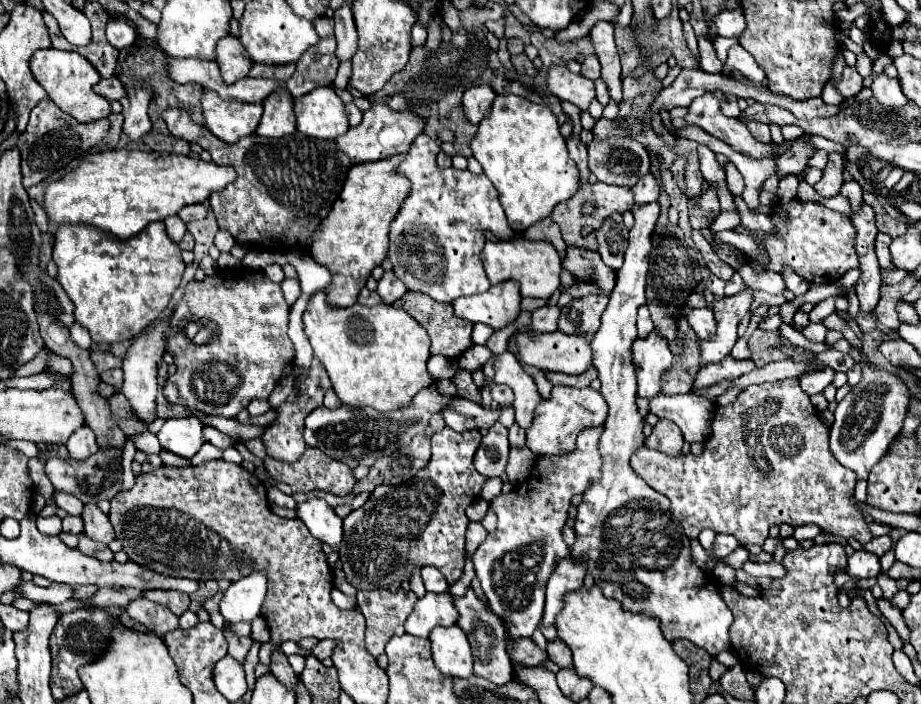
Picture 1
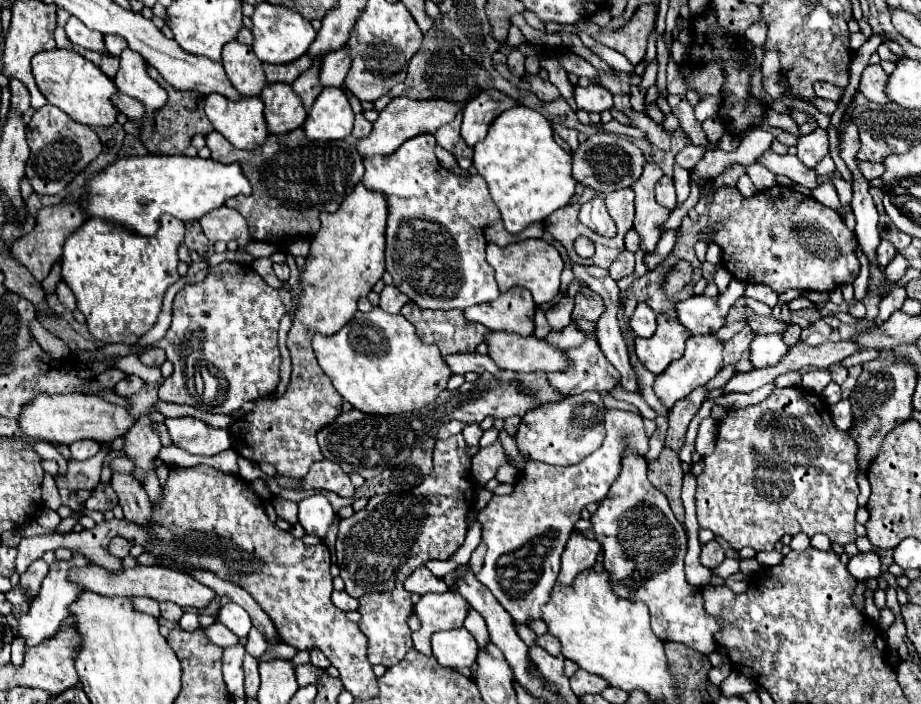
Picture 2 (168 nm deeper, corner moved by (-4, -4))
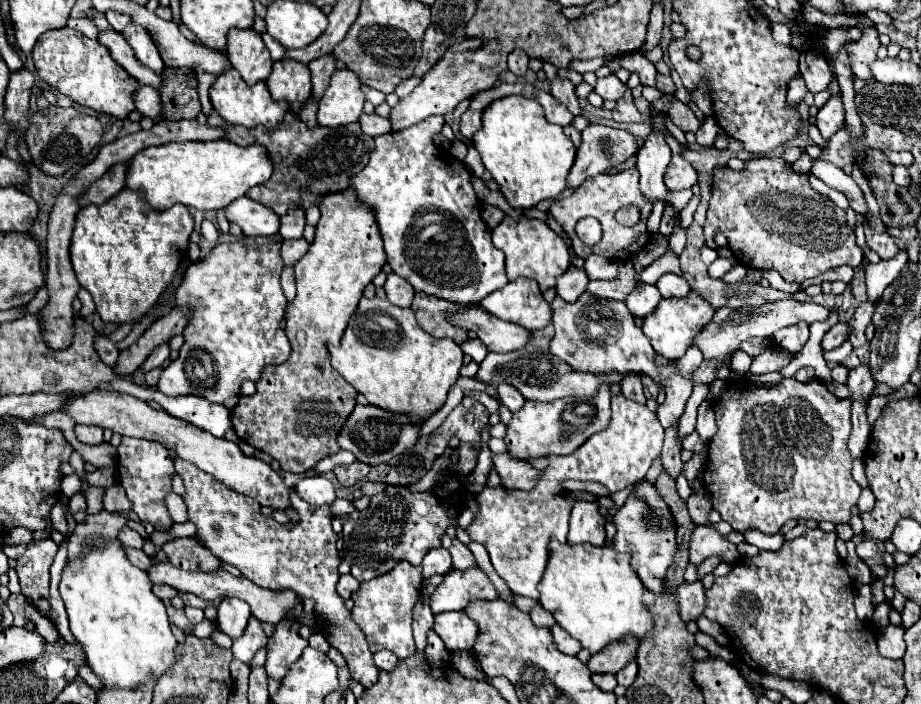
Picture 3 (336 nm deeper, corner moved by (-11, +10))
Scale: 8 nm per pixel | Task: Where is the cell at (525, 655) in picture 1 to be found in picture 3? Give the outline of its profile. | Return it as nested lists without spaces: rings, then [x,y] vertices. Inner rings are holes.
[[[559,624],[551,626],[551,634],[553,634],[553,640],[557,642],[557,646],[559,646],[559,650],[563,654],[569,654],[569,656],[577,656],[579,654],[581,644],[575,638],[567,636],[567,632],[563,632],[563,628],[559,628]]]

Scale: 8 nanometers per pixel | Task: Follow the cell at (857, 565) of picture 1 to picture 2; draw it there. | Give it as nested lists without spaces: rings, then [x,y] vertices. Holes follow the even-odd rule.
[[[874,552],[856,554],[848,562],[848,570],[856,580],[868,580],[880,576],[880,558]]]

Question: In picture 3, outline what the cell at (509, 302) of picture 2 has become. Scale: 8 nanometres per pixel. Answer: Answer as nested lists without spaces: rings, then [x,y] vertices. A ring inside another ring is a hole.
[[[519,278],[487,296],[481,306],[493,316],[519,324],[527,330],[543,330],[551,322],[551,306],[531,278]],[[533,294],[533,304],[531,304]]]

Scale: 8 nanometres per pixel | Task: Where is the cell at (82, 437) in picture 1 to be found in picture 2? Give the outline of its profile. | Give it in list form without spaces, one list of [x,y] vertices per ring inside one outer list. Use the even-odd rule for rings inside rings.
[[[78,440],[74,444],[70,444],[70,452],[74,460],[88,460],[92,456],[96,456],[100,450],[100,444],[94,440]]]

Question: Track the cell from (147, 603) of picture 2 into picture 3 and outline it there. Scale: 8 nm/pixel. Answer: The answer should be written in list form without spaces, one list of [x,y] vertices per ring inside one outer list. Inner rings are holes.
[[[157,584],[157,586],[153,586],[153,594],[155,594],[157,598],[161,598],[161,600],[171,600],[171,598],[175,598],[179,592],[177,592],[175,588],[167,586],[167,584]]]

